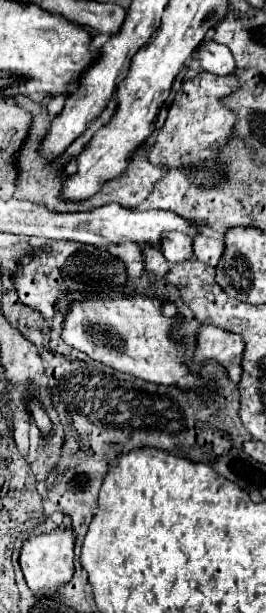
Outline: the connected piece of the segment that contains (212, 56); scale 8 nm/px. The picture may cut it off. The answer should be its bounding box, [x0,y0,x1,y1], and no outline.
[199,42,235,74]

